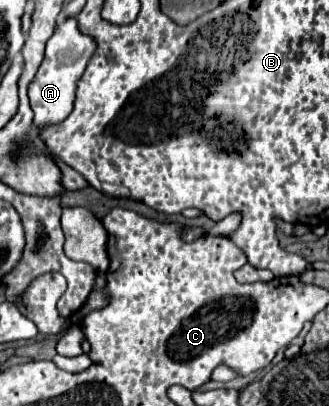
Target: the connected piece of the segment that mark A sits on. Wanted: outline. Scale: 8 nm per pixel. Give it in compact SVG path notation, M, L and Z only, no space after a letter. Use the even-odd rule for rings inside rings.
M64 18L54 34L50 36L50 40L46 42L46 58L42 62L42 66L38 68L34 80L28 86L28 96L30 96L30 106L34 110L34 124L46 126L46 124L56 124L62 122L74 106L76 100L76 88L78 88L78 80L84 74L90 58L96 52L96 40L88 34L84 34L78 26L78 20L72 18Z

